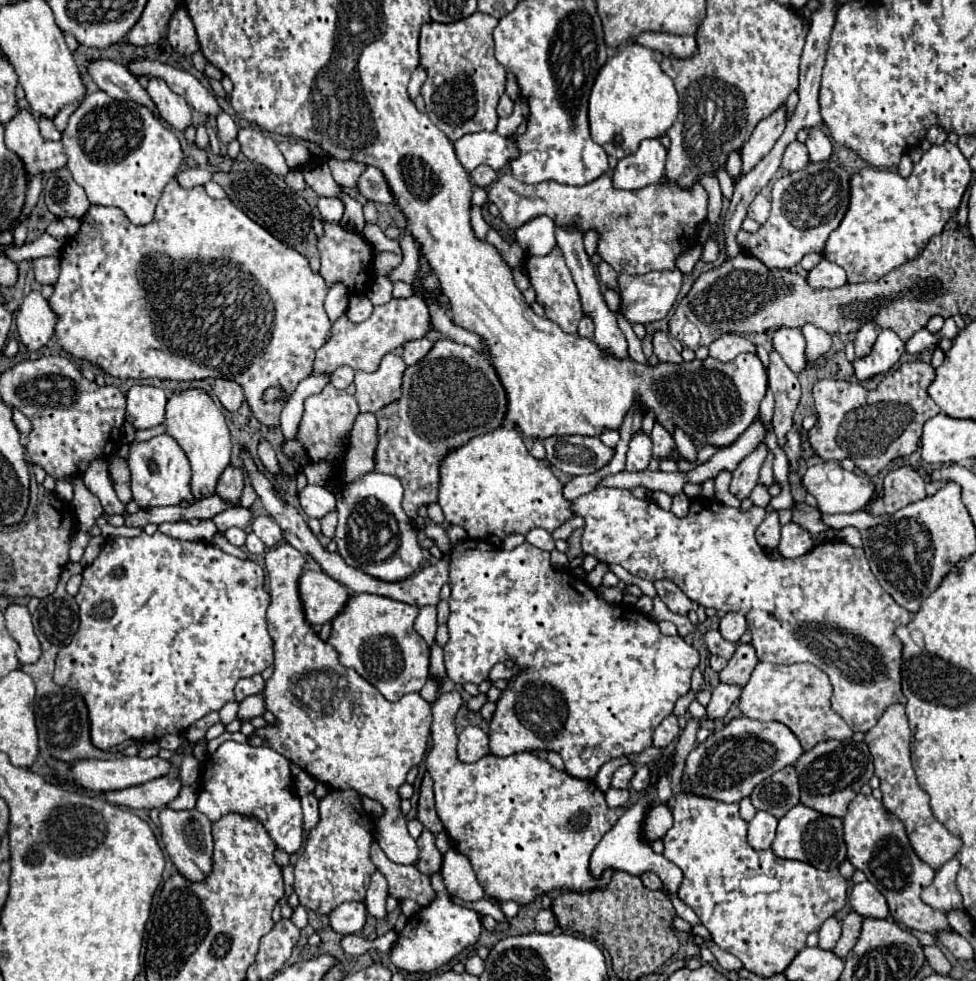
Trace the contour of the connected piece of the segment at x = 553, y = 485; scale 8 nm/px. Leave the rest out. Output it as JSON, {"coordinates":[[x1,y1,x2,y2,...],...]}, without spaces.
{"coordinates":[[499,426,489,434,475,436,467,444,447,452,441,460,441,484,439,484,439,506,449,524,457,524,465,528,471,538,485,538,489,532,505,538,509,534,527,534,533,528,545,528,553,532,563,522,567,522,573,514,569,510,569,502,563,498,563,484,553,476,547,462,535,460,515,426]]}

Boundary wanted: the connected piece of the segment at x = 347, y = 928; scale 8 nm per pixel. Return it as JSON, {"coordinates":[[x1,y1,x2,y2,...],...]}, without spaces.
{"coordinates":[[345,902,329,914,329,924,335,932,347,936,359,932,365,924,365,918,367,918,365,902]]}

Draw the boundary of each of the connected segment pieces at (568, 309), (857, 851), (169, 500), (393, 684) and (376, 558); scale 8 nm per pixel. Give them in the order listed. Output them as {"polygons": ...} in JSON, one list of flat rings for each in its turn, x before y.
{"polygons":[[[553,248,553,252,547,256,529,256,527,258,527,274,529,274,531,286,537,292,537,302,545,308,545,316,549,320,553,320,555,324,559,324,563,328,563,332,577,334,577,324,583,318,583,310,581,310,575,282,571,278,571,272,567,270,561,250]],[[857,794,849,804,849,810,843,818,843,826,847,860,857,870,861,870,867,876,867,880,887,898,889,914,895,922,909,930,929,934,935,934,935,930,943,930,943,926,949,926,943,912,921,902,921,890,933,882,935,872,915,854,915,850,909,844,903,822,895,814,891,814,883,806,883,802,875,800,873,796]],[[169,434,155,436,147,442,131,442,127,462,131,468,133,500,139,504,139,508,175,506,181,500,193,502,191,490,189,490,189,480,191,480,189,460,181,450,181,446]],[[353,594,345,610,331,622,329,644,337,650,339,662,357,670,373,684,389,702,397,702,409,692,419,692,429,676,429,648,423,638,413,630,417,608,375,596]],[[367,472,365,476,343,484,337,496,339,524,333,540,339,556,349,566,383,582,401,582,419,570,421,548,417,544,417,530,403,512,401,500,401,482,395,476,385,476,381,472]]]}

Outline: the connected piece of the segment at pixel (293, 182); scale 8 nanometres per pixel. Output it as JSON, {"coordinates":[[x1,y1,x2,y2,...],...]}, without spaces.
{"coordinates":[[291,170,283,180,285,180,285,184,287,184,291,190,295,190,295,192,297,192,297,190,303,190,303,188,307,186,305,180,303,180,303,174,301,174,299,170]]}

